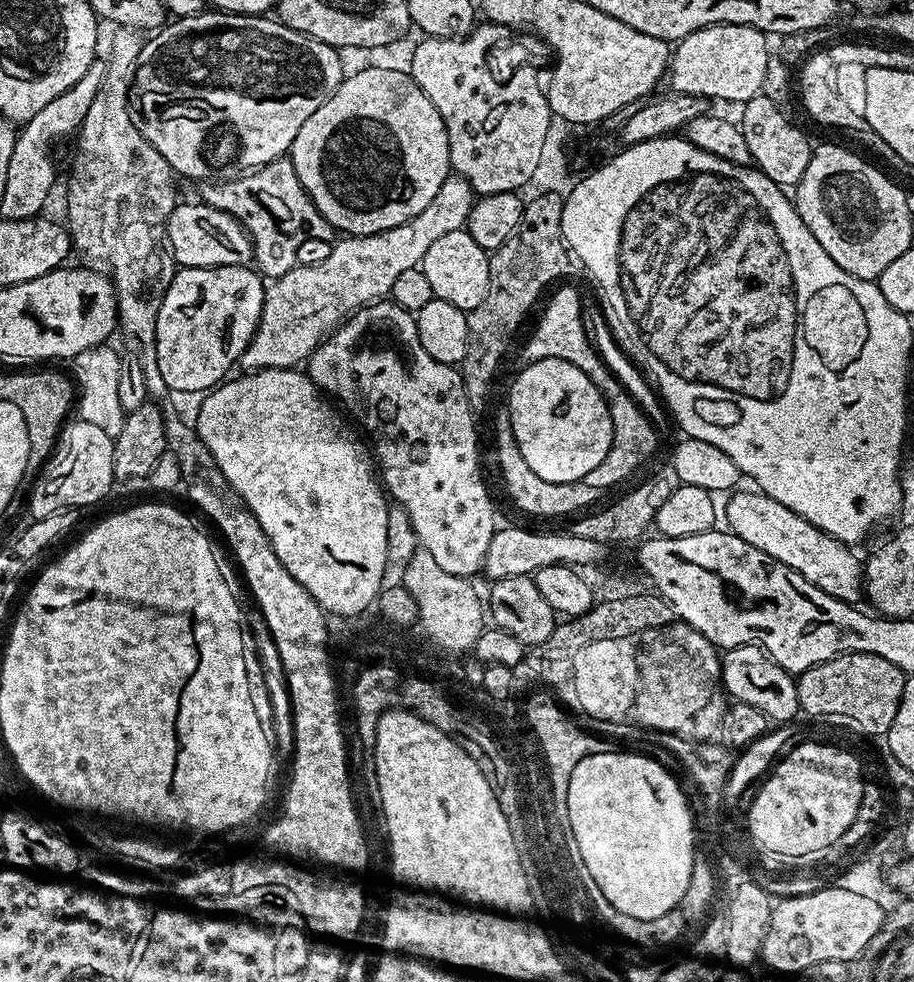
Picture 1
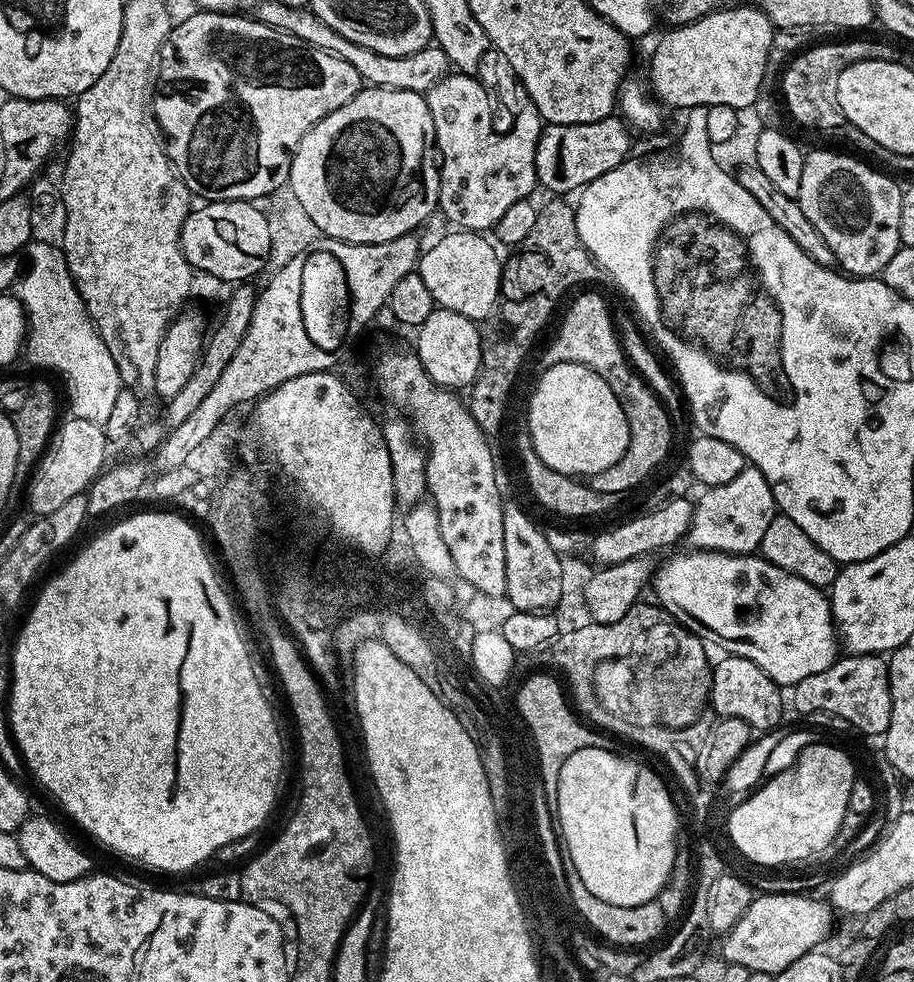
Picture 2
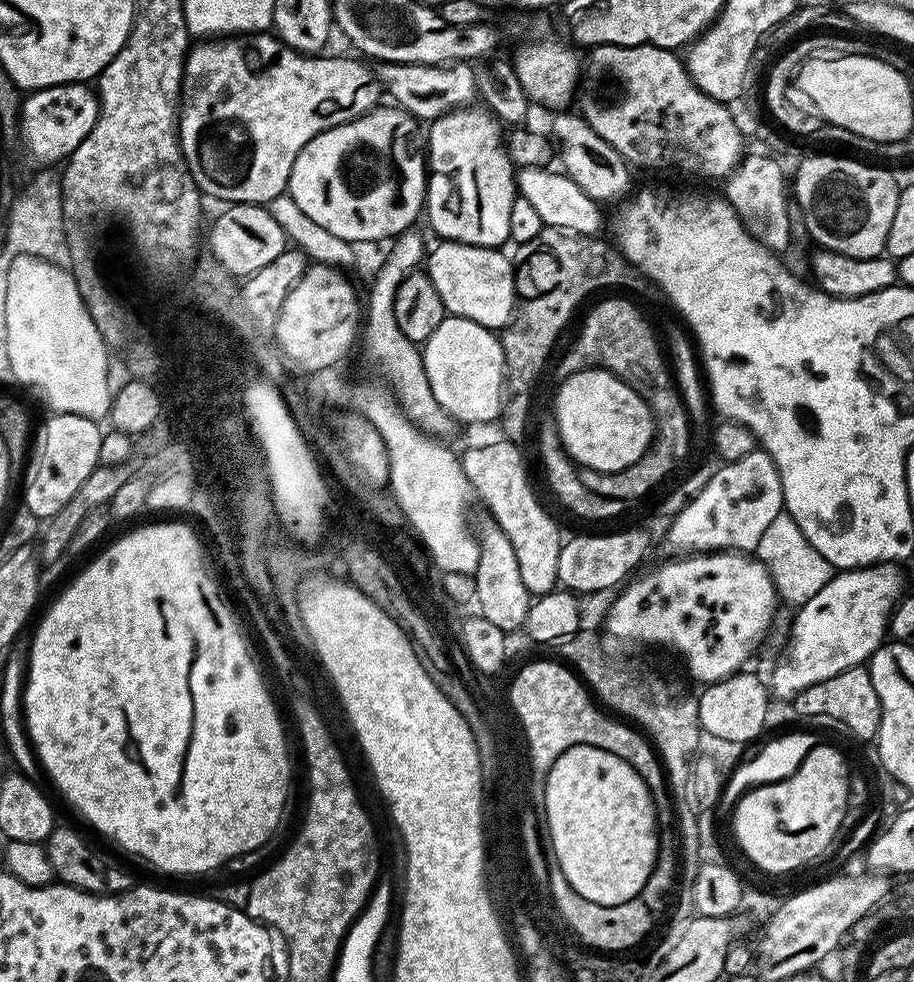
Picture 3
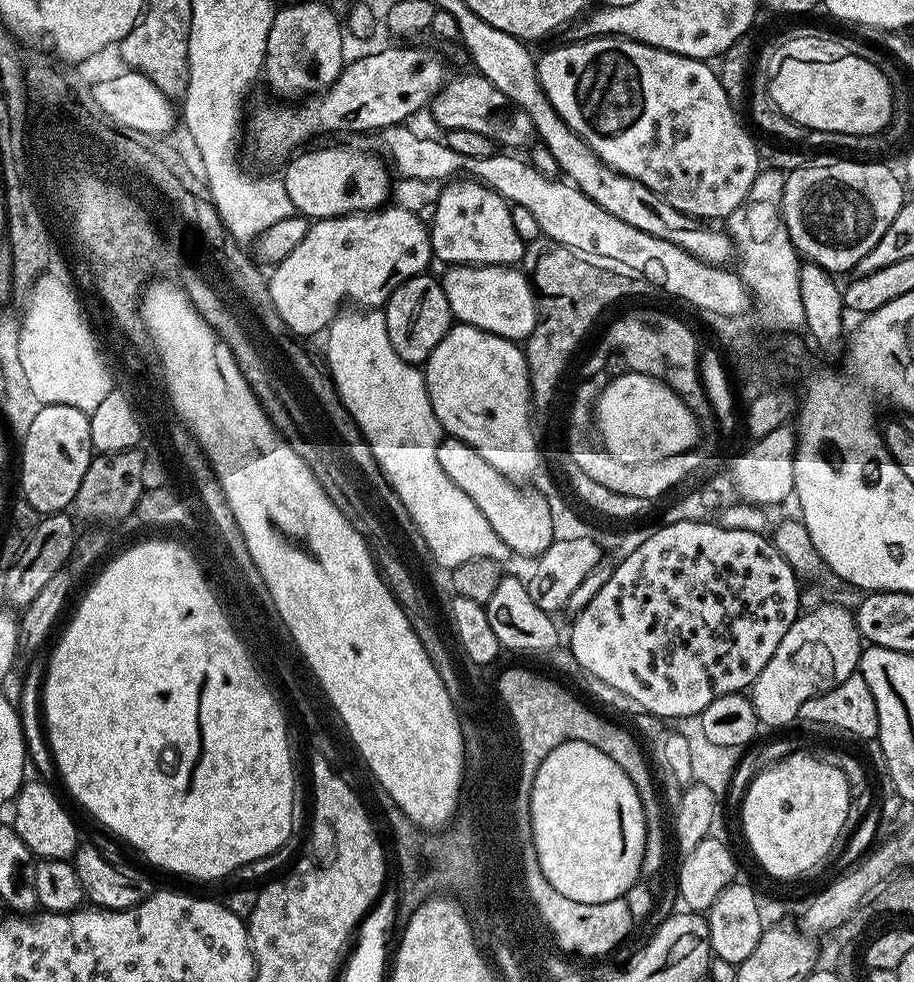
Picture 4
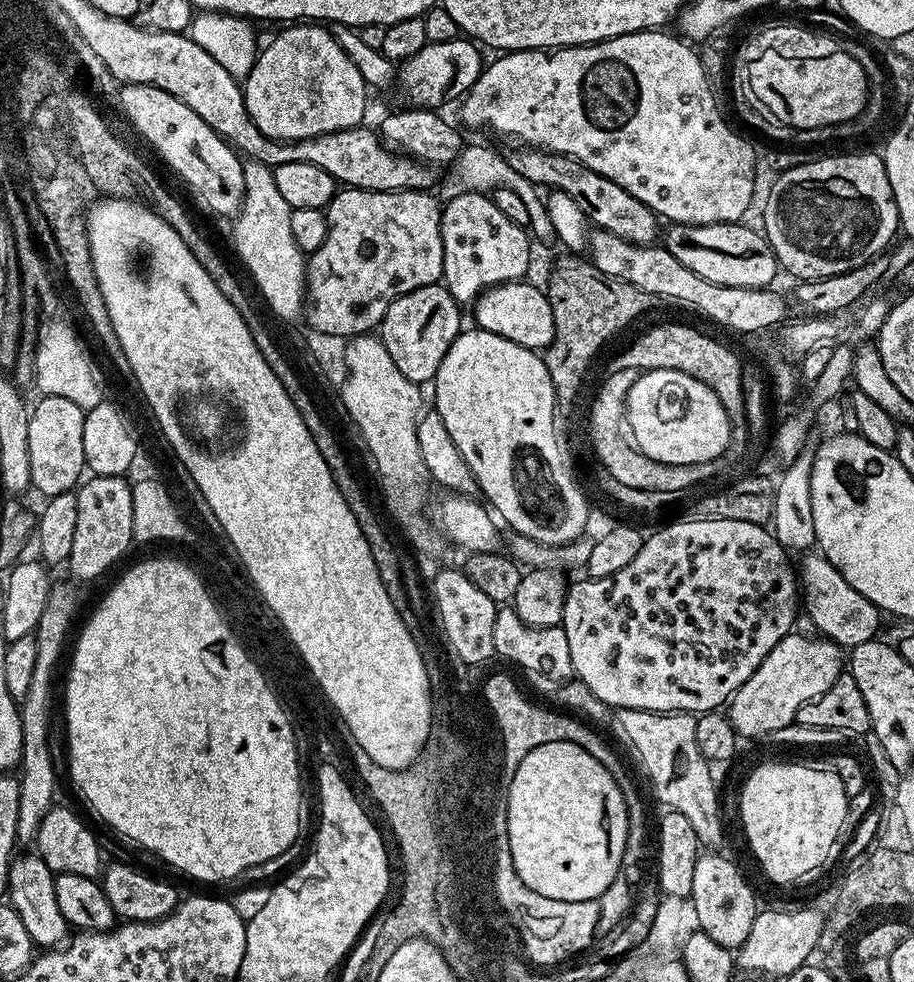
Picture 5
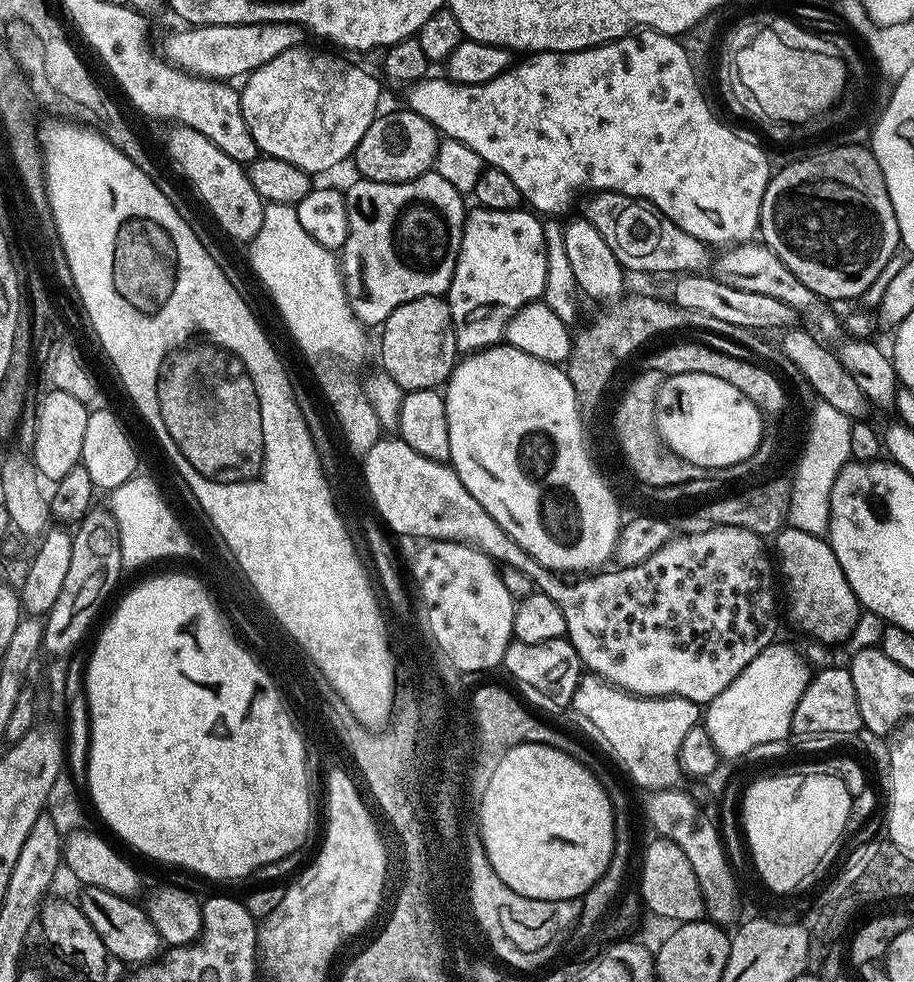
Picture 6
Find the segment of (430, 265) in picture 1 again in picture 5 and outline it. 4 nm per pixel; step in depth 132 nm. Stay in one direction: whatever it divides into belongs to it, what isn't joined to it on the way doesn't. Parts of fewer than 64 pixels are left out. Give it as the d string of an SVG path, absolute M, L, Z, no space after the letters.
M527 282L499 284L488 288L474 301L476 308L475 327L490 334L498 334L518 346L543 350L554 338L554 314L547 295Z

